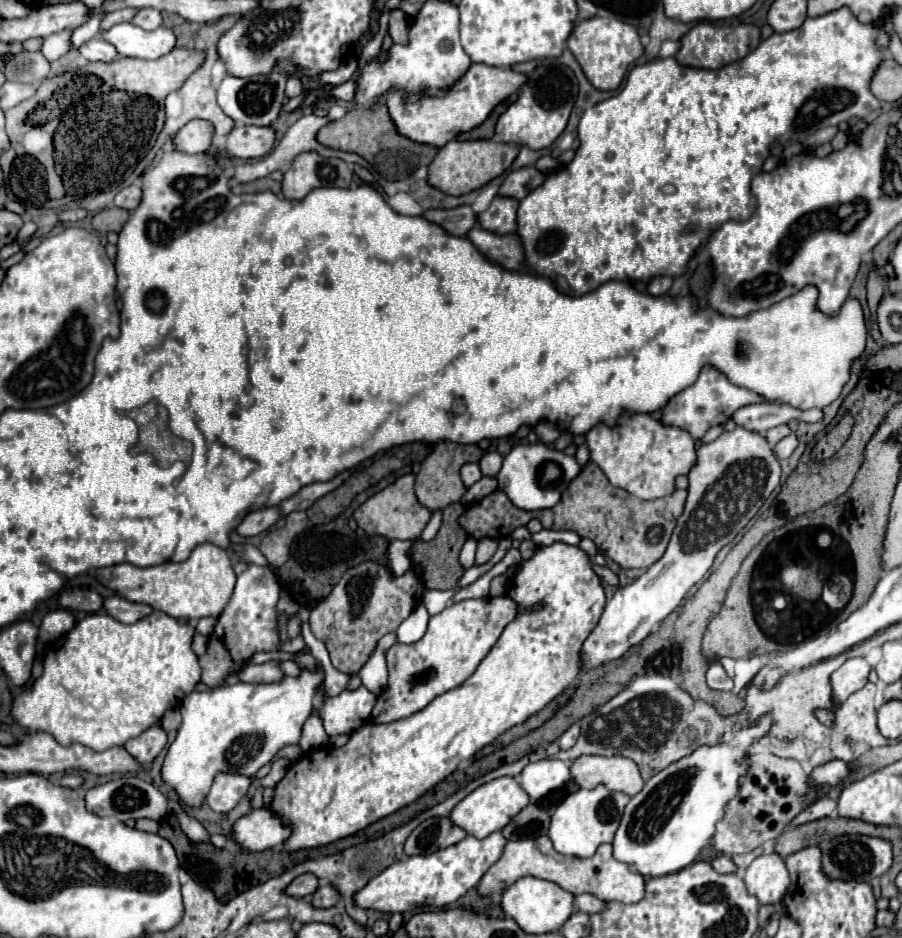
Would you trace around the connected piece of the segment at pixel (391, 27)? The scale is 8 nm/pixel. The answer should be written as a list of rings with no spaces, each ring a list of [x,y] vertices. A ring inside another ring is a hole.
[[[402,10],[390,12],[390,18],[388,18],[388,34],[390,34],[390,38],[396,44],[406,44],[408,24],[406,24],[406,14]]]

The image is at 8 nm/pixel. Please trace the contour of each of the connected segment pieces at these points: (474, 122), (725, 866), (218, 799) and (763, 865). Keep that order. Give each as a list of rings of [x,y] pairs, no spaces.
[[[472,64],[468,72],[448,90],[446,96],[440,98],[420,98],[418,102],[402,102],[404,92],[392,90],[386,96],[386,104],[390,110],[390,116],[402,136],[408,136],[414,142],[432,144],[432,146],[444,146],[450,140],[454,140],[458,134],[468,132],[488,118],[488,114],[508,96],[518,92],[524,86],[526,74],[516,72],[512,68],[492,68],[486,64]]]
[[[716,856],[710,864],[712,864],[712,868],[714,868],[716,872],[720,872],[720,874],[732,874],[732,872],[736,872],[736,866],[734,866],[734,862],[730,860],[730,856]]]
[[[220,772],[206,796],[206,804],[210,802],[210,808],[214,812],[226,814],[246,796],[250,784],[252,784],[252,778],[248,778],[248,776]]]
[[[776,852],[758,856],[746,868],[744,884],[746,890],[758,898],[760,906],[778,904],[790,886],[790,876],[784,858],[780,858]]]

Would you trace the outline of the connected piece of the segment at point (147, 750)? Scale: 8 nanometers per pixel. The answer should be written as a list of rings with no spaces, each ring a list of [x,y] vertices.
[[[158,724],[158,726],[152,726],[148,730],[144,730],[140,736],[128,740],[124,744],[124,748],[142,764],[152,764],[152,760],[162,752],[162,748],[166,746],[166,740],[168,740],[168,734],[166,730]]]

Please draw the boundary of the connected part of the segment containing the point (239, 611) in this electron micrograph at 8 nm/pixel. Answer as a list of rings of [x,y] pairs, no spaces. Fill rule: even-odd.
[[[248,564],[248,568],[238,576],[234,594],[226,604],[224,612],[218,616],[214,632],[208,642],[208,654],[200,656],[202,682],[208,686],[220,686],[222,680],[238,672],[254,652],[276,650],[280,644],[276,632],[276,602],[280,598],[280,584],[270,566]]]

